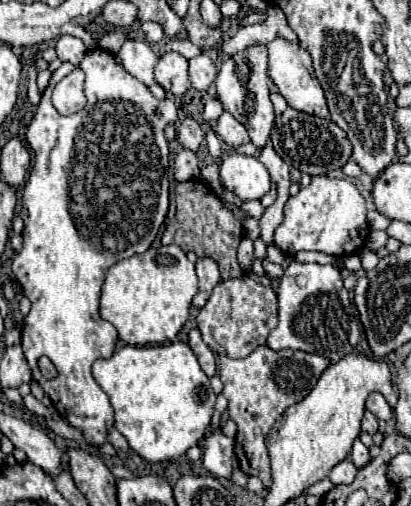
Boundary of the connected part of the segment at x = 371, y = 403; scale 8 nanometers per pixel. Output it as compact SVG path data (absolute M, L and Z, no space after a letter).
M370 393L368 395L368 399L366 399L366 409L370 411L370 413L374 413L378 419L382 419L382 421L388 421L388 419L392 419L392 409L390 409L390 405L386 403L386 399L380 395L380 393Z

